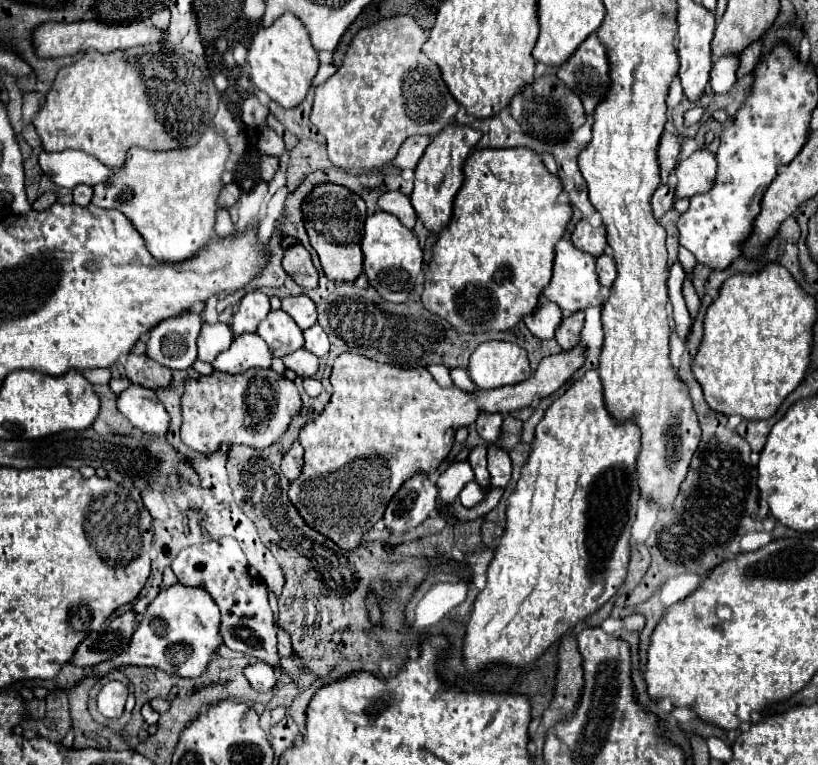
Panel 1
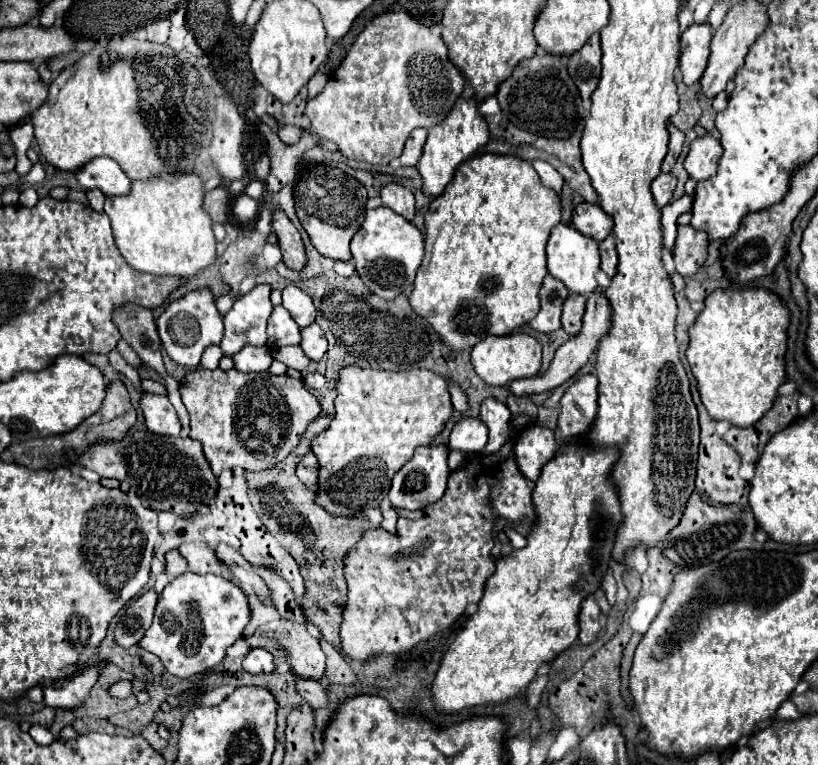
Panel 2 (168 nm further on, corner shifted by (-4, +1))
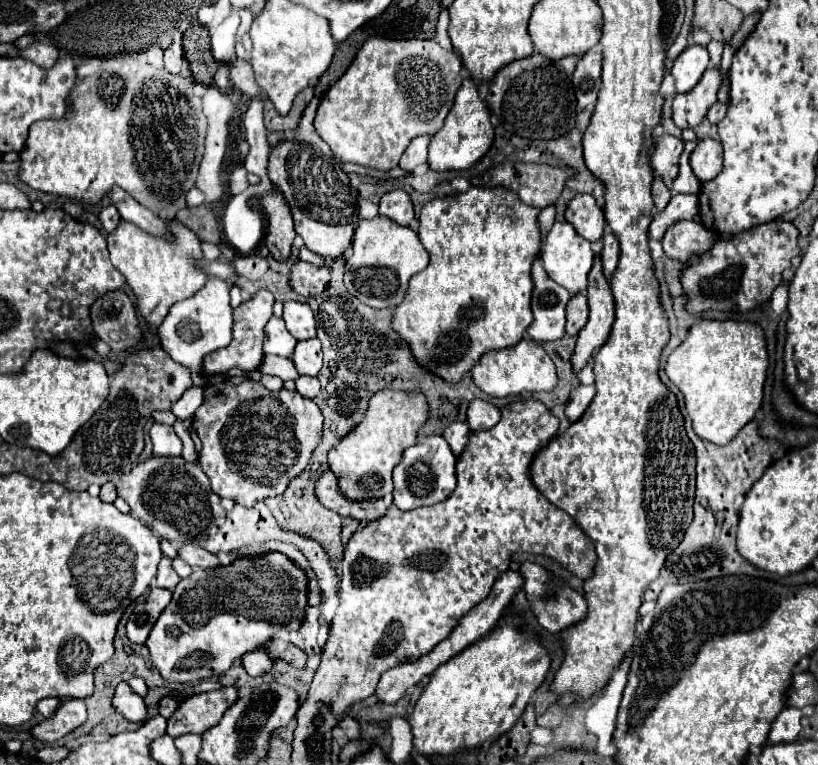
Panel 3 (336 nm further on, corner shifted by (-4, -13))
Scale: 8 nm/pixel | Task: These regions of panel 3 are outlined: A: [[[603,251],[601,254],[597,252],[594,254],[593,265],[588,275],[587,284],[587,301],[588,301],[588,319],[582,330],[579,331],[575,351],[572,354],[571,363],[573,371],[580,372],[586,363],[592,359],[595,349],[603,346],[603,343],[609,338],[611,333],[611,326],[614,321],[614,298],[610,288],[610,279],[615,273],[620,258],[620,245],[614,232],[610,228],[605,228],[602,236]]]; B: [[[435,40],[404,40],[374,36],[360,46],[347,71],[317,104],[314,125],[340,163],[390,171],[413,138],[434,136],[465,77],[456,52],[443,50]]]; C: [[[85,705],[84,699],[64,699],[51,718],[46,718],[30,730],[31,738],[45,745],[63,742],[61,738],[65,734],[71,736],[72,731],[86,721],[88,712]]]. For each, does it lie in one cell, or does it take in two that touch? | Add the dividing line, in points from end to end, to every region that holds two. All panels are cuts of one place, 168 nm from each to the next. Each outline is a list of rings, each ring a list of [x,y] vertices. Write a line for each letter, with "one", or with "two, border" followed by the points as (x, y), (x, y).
A: two, border (600, 254), (602, 272), (609, 281)
B: one
C: one

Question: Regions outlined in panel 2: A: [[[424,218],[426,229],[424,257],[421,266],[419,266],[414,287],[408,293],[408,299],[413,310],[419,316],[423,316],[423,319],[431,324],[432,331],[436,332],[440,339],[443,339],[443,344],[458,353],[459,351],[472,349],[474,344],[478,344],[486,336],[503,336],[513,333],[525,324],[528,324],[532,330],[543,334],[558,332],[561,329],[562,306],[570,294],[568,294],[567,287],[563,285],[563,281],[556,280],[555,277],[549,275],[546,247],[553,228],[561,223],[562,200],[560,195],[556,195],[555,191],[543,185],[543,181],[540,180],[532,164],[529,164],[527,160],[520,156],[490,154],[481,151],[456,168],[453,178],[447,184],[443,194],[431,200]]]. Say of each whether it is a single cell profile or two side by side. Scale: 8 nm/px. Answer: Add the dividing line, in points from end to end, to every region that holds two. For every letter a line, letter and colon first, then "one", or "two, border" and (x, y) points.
A: two, border (548, 275), (542, 280), (539, 288), (539, 309), (528, 323)

